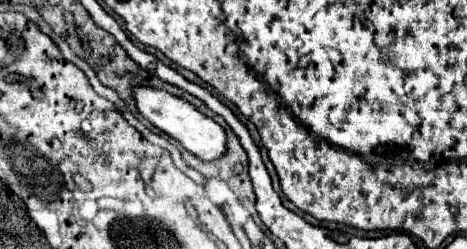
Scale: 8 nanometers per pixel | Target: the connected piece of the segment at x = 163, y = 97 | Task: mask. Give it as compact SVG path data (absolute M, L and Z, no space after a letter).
M136 87L134 97L136 97L136 105L138 105L138 111L142 113L142 117L146 117L160 131L164 131L170 137L174 137L176 141L180 141L198 159L216 161L226 153L228 137L226 137L224 129L214 119L202 115L188 101L184 101L180 97L174 97L174 95L170 95L170 93L162 91L162 89L150 89L150 87Z

